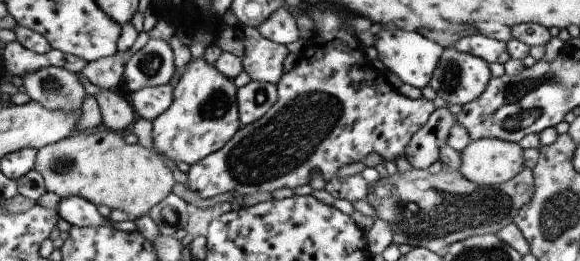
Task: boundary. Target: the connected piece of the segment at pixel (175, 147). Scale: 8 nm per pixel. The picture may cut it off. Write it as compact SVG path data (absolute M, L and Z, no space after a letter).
M193 58L176 87L173 107L154 121L155 147L172 161L192 166L225 148L244 126L238 100L240 88L207 58Z

